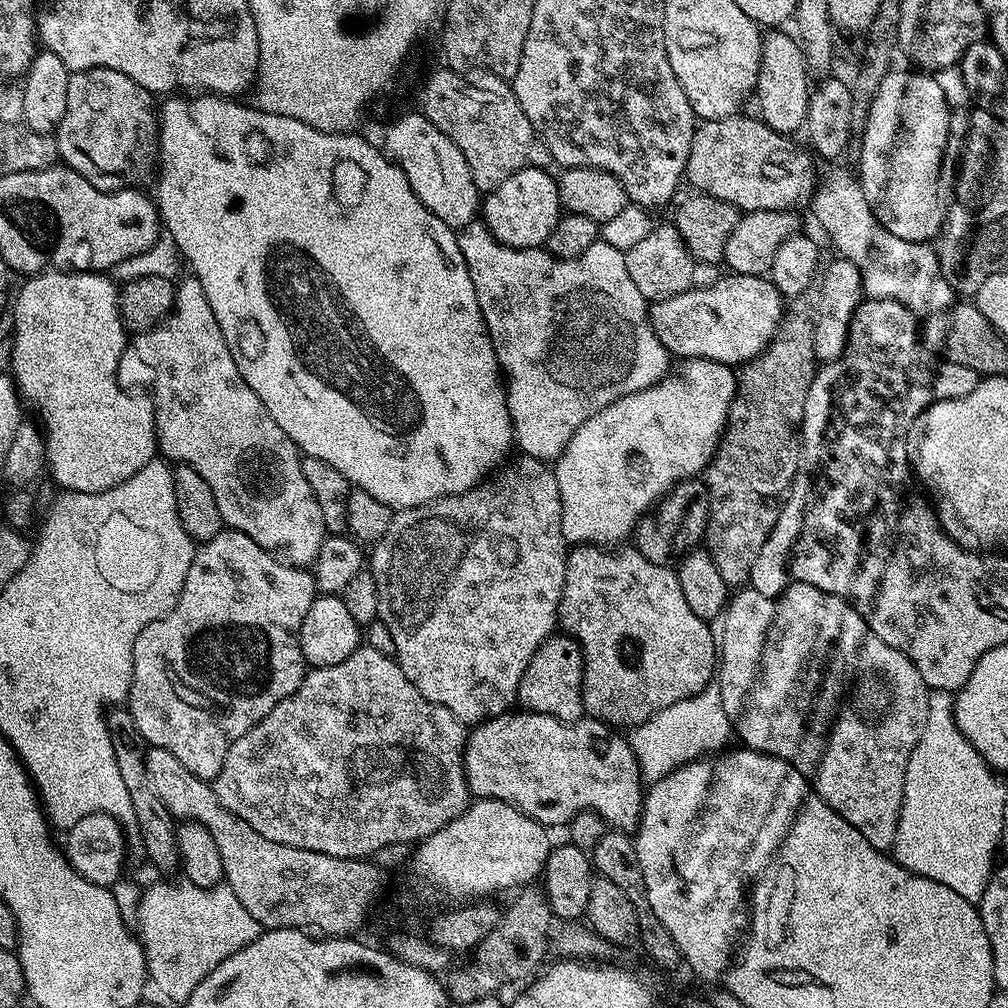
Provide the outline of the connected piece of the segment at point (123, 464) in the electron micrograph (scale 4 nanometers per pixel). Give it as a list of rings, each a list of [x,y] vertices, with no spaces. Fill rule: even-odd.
[[[45,270],[29,275],[28,280],[20,288],[20,293],[15,293],[14,303],[11,305],[12,312],[12,368],[10,375],[16,382],[16,387],[23,399],[28,400],[36,407],[40,415],[39,423],[44,433],[44,455],[46,457],[46,468],[61,485],[61,489],[69,492],[105,492],[138,474],[146,462],[150,462],[157,455],[156,446],[156,411],[152,405],[152,397],[148,394],[137,394],[135,391],[126,390],[118,382],[118,362],[124,353],[124,346],[128,343],[130,336],[124,326],[122,315],[122,300],[107,275],[96,270]]]

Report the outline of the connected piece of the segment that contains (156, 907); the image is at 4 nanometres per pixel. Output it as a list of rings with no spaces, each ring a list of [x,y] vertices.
[[[120,877],[109,887],[124,923],[140,923],[138,939],[144,946],[146,976],[168,1000],[183,1002],[194,994],[202,981],[230,954],[238,954],[261,934],[261,926],[238,902],[234,890],[221,882],[215,888],[203,888],[187,882],[152,884],[140,896],[139,886],[129,877]]]

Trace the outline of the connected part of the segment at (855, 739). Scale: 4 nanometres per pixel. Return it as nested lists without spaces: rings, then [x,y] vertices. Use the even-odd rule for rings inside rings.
[[[795,582],[789,584],[779,596],[758,594],[758,590],[754,590],[751,586],[741,587],[737,592],[740,593],[737,596],[735,593],[729,599],[727,608],[724,609],[722,617],[724,629],[718,632],[720,697],[722,706],[732,723],[733,733],[743,747],[752,748],[755,752],[764,752],[768,756],[777,756],[790,762],[790,766],[794,766],[794,770],[798,770],[808,779],[813,790],[839,816],[846,818],[846,822],[850,822],[850,826],[854,826],[854,830],[858,830],[858,834],[862,834],[862,838],[866,838],[866,842],[870,842],[870,846],[874,846],[880,852],[888,852],[892,847],[894,834],[898,828],[900,807],[904,797],[904,783],[906,782],[906,766],[910,762],[910,754],[926,726],[930,691],[928,684],[922,682],[922,674],[916,669],[914,662],[910,662],[910,658],[906,658],[906,654],[886,646],[886,642],[882,642],[882,638],[878,638],[878,634],[874,634],[870,630],[870,626],[866,626],[863,618],[841,596],[835,596],[826,590],[818,590],[818,586]]]

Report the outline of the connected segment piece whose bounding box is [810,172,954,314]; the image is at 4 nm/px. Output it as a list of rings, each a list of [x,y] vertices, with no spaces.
[[[836,172],[832,177],[827,177],[824,184],[828,192],[824,192],[820,200],[812,196],[810,209],[816,215],[821,230],[840,251],[837,253],[858,266],[867,299],[897,300],[917,314],[941,312],[952,307],[954,293],[950,282],[946,282],[942,274],[935,247],[931,243],[906,242],[906,238],[890,234],[890,230],[878,222],[874,210],[870,210],[870,202],[866,202],[855,175]]]

